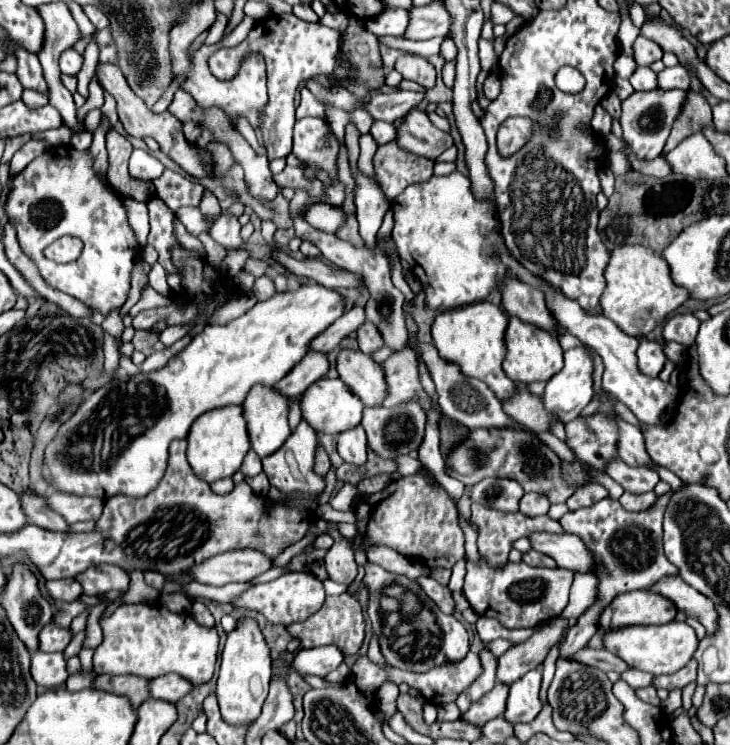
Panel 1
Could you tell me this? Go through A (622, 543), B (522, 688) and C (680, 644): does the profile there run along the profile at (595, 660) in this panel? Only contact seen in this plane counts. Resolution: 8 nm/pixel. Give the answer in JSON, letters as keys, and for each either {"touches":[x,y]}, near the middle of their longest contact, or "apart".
{"A":{"touches":[577,651]},"B":"apart","C":{"touches":[619,657]}}

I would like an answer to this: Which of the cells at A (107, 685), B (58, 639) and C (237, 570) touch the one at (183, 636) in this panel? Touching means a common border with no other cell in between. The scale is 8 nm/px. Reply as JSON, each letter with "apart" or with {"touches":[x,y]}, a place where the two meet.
{"A":{"touches":[124,674]},"B":"apart","C":"apart"}

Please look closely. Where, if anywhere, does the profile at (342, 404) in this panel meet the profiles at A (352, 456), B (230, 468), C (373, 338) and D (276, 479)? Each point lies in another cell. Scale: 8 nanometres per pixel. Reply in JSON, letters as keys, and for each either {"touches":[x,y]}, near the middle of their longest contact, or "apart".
{"A":{"touches":[347,429]},"B":"apart","C":"apart","D":{"touches":[309,425]}}

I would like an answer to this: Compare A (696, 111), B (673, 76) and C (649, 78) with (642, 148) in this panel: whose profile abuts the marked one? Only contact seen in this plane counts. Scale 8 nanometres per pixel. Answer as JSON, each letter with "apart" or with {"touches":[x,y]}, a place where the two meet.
{"A":{"touches":[674,122]},"B":{"touches":[672,88]},"C":{"touches":[645,91]}}

